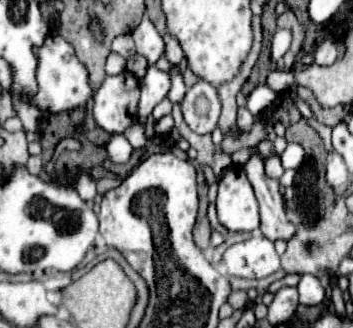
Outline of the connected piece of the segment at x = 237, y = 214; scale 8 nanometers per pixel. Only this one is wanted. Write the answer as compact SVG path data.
M231 165L219 181L217 217L229 231L253 231L259 227L259 205L247 175L239 165Z

